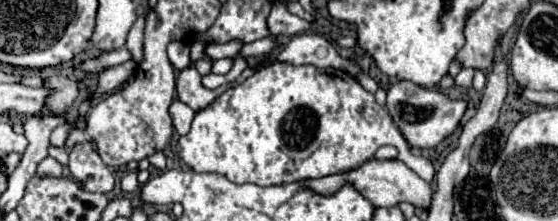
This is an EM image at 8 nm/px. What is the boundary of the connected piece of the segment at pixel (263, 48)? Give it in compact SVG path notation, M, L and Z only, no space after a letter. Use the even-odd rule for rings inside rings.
M267 37L267 39L261 39L261 41L255 41L255 43L249 43L241 49L241 55L245 59L255 59L255 57L267 57L271 55L273 51L277 49L277 41L275 37Z

